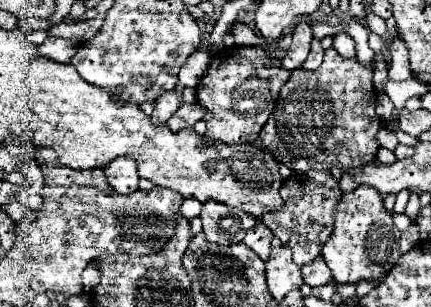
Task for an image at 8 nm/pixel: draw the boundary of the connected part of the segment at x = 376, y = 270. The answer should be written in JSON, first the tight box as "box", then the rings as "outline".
{"box":[321,184,401,284],"outline":[[[363,184],[355,188],[355,192],[343,194],[335,206],[333,220],[331,240],[323,244],[321,256],[325,258],[335,282],[345,284],[361,278],[383,278],[399,262],[401,232],[393,224],[391,212],[385,210],[383,198],[375,192],[375,188],[367,188],[367,184]]]}

